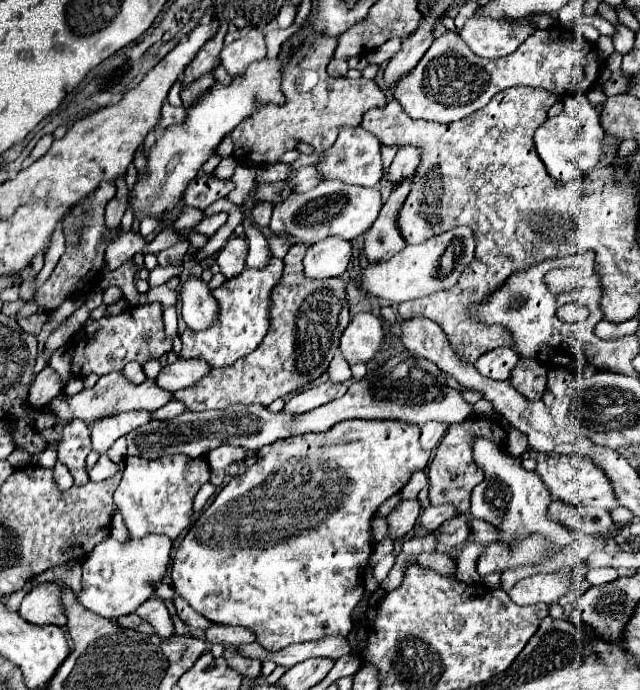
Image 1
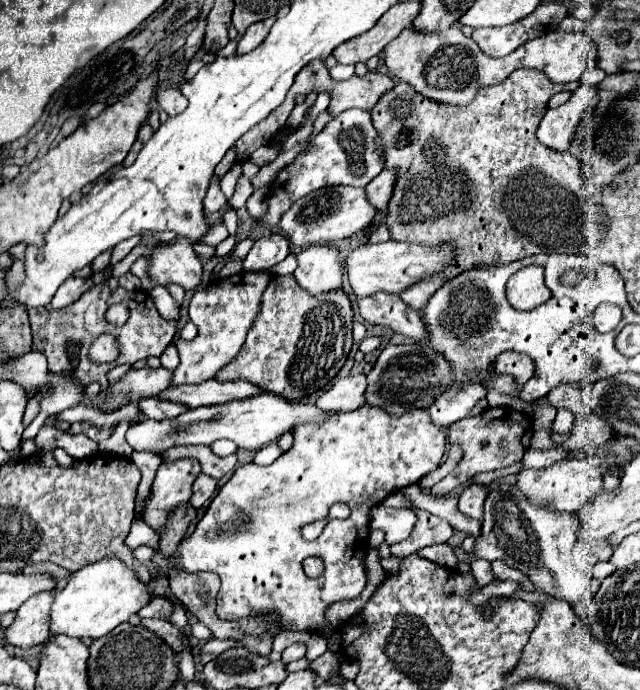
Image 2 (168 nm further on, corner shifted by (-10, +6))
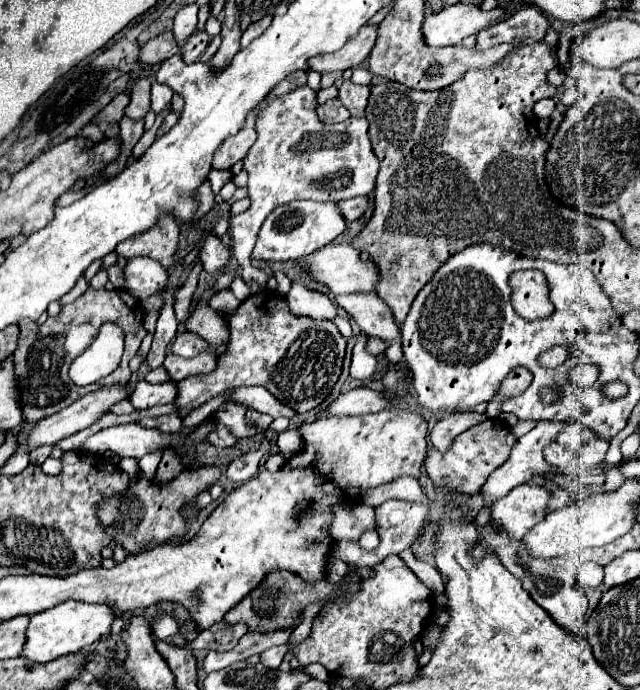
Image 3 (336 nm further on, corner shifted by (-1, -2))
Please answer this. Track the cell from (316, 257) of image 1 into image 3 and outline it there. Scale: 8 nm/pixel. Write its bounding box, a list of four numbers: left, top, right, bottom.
[287,282,337,320]

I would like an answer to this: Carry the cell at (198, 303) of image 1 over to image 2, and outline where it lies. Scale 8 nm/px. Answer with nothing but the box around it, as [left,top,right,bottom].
[112,238,202,288]

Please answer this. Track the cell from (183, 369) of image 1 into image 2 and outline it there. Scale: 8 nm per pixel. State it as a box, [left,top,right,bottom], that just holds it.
[100,366,174,412]

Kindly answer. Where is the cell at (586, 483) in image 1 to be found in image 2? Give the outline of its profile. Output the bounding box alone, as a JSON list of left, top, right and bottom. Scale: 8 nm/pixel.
[518,458,604,512]

